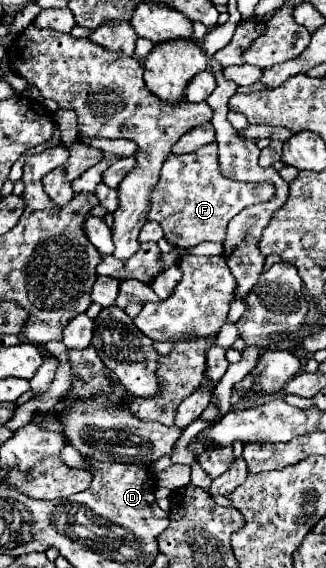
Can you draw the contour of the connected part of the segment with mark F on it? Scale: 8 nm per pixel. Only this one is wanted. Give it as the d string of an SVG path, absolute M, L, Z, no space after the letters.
M208 144L192 154L170 154L162 168L162 194L152 196L152 208L148 220L156 220L164 228L164 238L172 246L188 248L200 242L224 242L226 226L246 206L266 202L272 198L272 184L236 182L222 176L218 166L218 146Z

